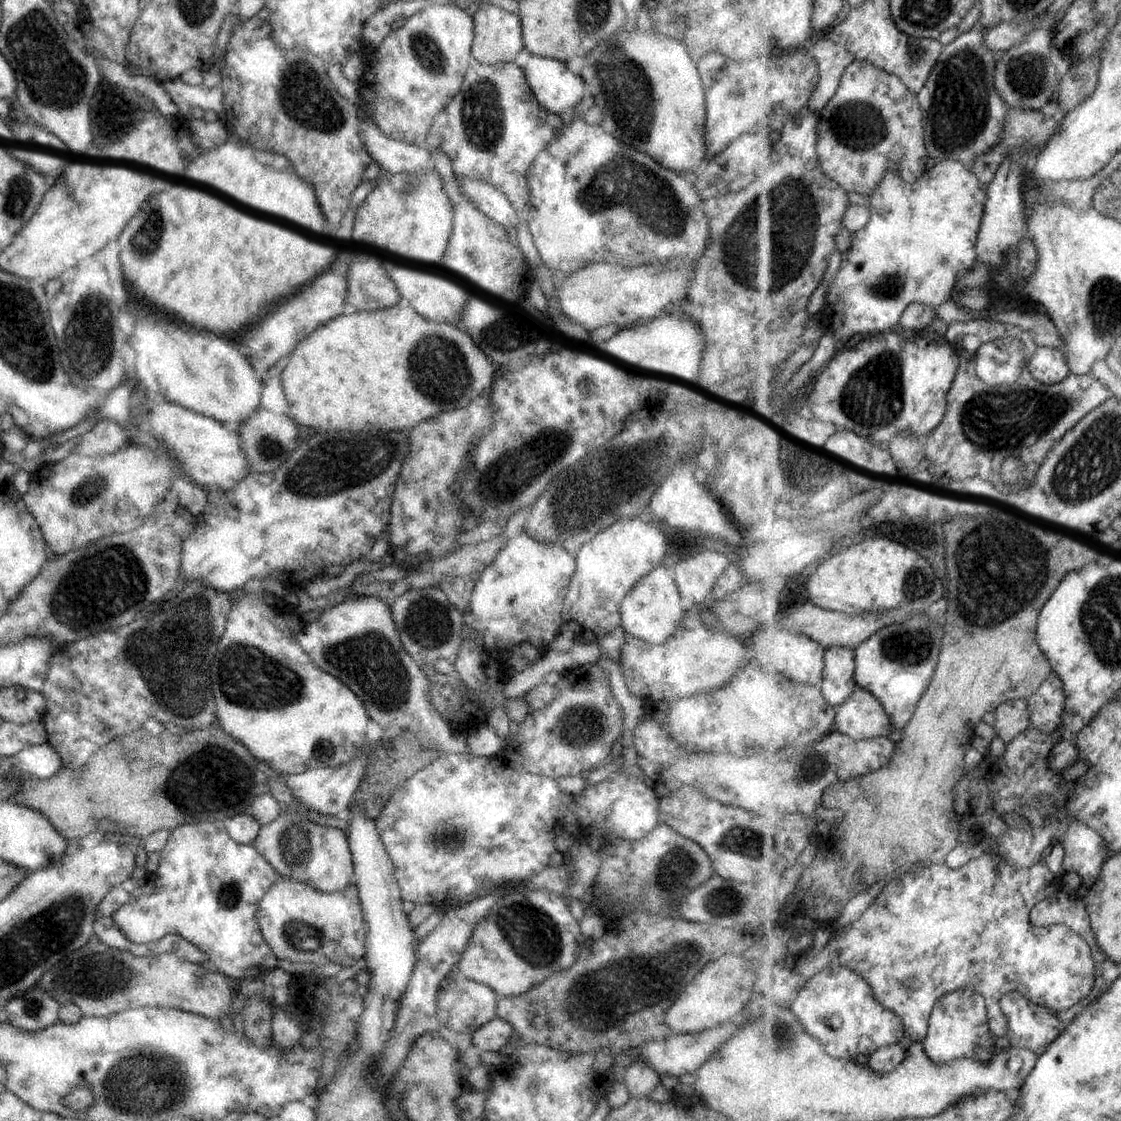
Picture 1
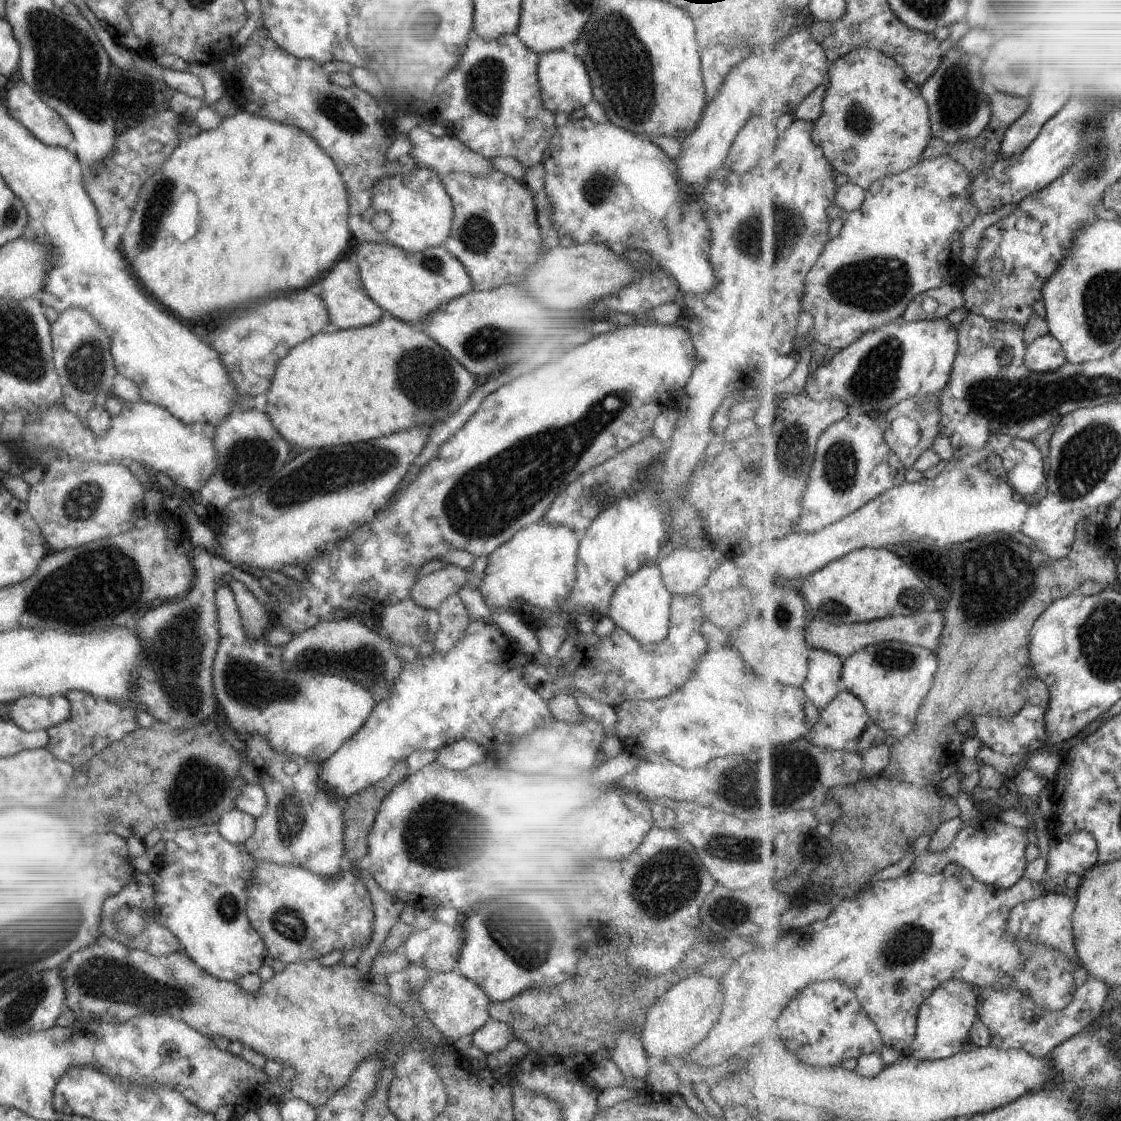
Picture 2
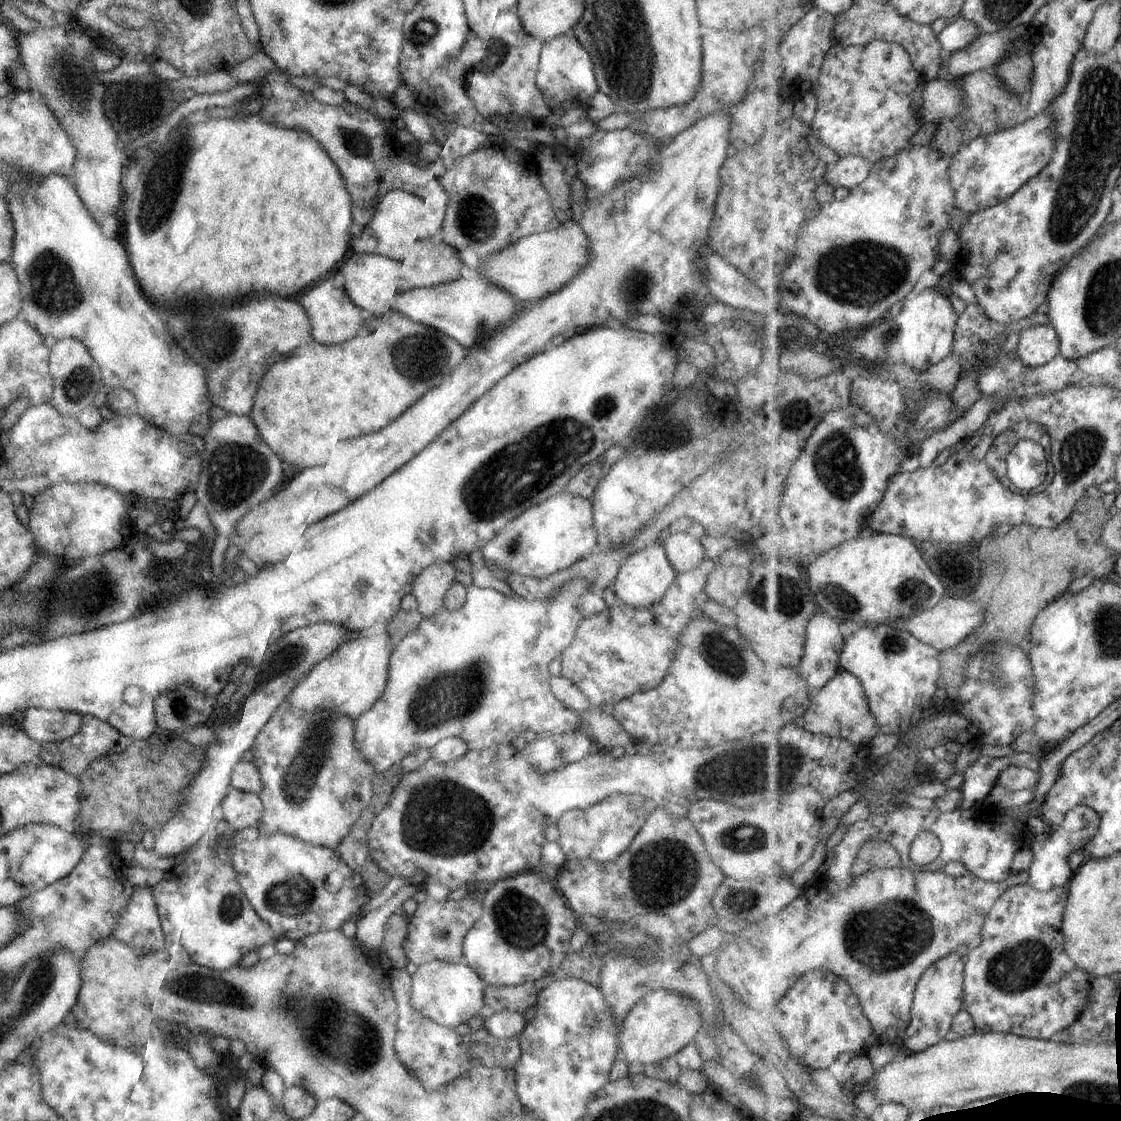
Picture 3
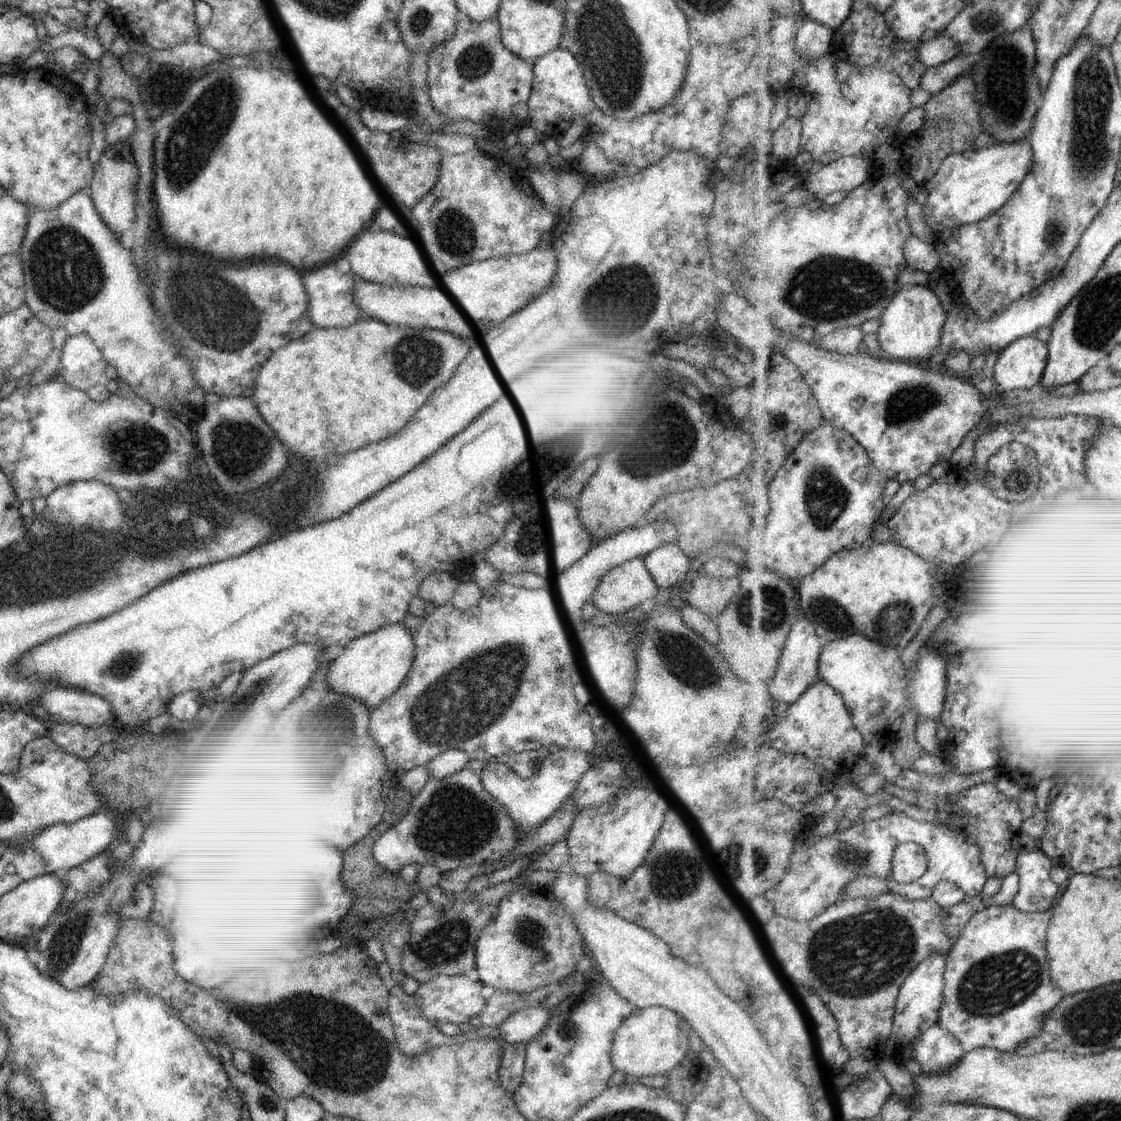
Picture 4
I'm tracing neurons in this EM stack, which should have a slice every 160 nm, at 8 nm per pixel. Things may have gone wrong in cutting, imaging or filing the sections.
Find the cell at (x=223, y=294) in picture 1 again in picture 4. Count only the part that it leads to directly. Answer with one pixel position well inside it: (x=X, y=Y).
(x=253, y=166)

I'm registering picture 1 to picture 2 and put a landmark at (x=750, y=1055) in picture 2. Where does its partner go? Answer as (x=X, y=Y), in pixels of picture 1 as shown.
(x=751, y=1053)

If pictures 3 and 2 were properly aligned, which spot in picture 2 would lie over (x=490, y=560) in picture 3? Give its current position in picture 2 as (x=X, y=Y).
(x=486, y=572)

